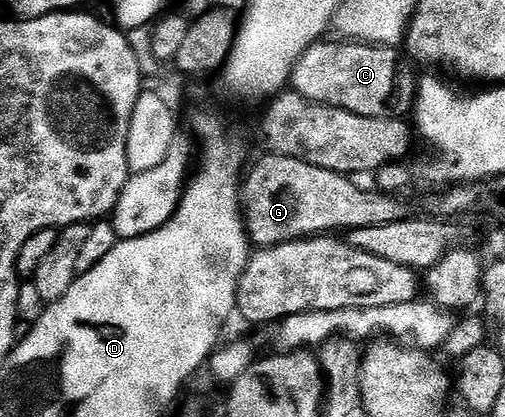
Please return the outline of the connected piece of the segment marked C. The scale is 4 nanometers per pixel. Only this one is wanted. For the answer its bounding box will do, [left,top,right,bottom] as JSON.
[290,42,416,120]

